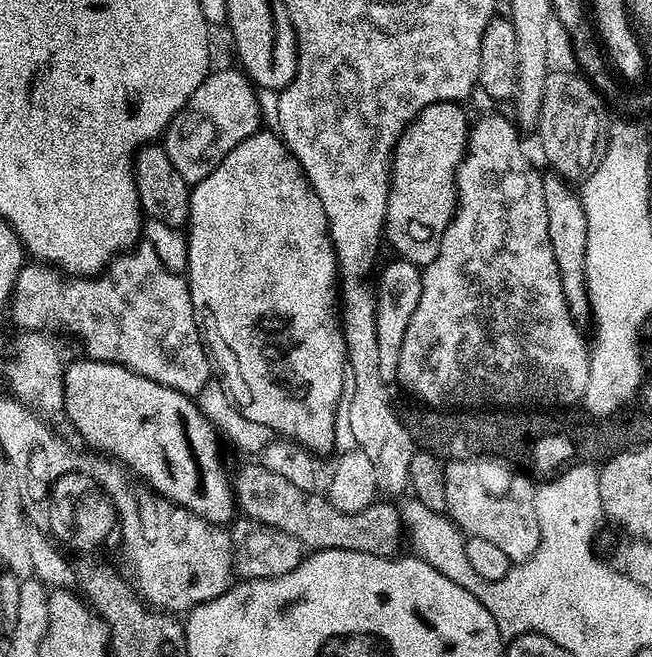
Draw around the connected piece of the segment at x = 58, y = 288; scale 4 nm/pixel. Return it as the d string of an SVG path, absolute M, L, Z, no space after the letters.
M146 242L117 256L95 276L69 276L43 262L25 263L12 288L11 312L17 329L61 328L84 343L88 351L85 353L91 359L128 368L170 390L178 390L183 396L199 397L210 382L210 357L196 323L187 279L179 272L171 272L158 258L154 246Z

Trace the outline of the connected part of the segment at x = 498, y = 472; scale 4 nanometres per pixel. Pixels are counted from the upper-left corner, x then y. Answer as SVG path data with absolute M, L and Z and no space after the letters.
M499 458L450 460L444 464L446 512L453 524L468 536L486 538L514 562L528 560L538 550L540 532L535 518L537 493L533 481Z

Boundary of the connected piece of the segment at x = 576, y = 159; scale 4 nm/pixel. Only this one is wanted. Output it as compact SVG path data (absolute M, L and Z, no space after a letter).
M579 71L570 73L549 72L546 78L546 90L542 94L540 111L540 144L544 147L544 156L549 160L551 171L569 182L583 182L598 170L598 162L608 149L610 119L604 109L605 97Z

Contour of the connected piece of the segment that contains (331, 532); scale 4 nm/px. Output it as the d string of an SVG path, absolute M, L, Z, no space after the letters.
M258 462L244 464L234 472L232 491L236 497L237 509L247 519L257 520L290 534L308 550L321 552L341 548L392 558L401 551L400 539L403 541L406 536L402 512L397 505L395 508L392 504L377 502L366 506L366 510L361 512L342 512L323 495L316 496L317 494L298 490L286 482L286 478L273 474Z

